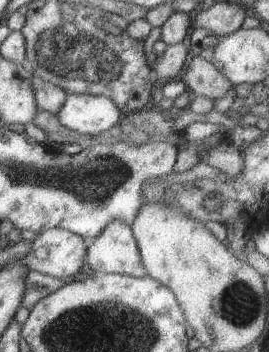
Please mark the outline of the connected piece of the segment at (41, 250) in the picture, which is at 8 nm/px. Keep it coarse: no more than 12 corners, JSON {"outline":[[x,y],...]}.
{"outline":[[62,228],[36,235],[20,262],[67,282],[78,277],[87,240]]}

